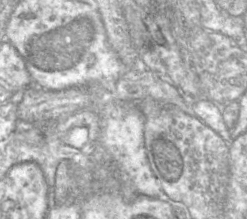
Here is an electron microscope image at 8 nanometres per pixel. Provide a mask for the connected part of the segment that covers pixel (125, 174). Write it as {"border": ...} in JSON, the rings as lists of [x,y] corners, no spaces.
{"border":[[[112,102],[93,108],[100,117],[99,141],[116,164],[120,185],[133,186],[142,196],[171,201],[163,192],[150,167],[144,140],[146,117],[138,110],[136,102]]]}

